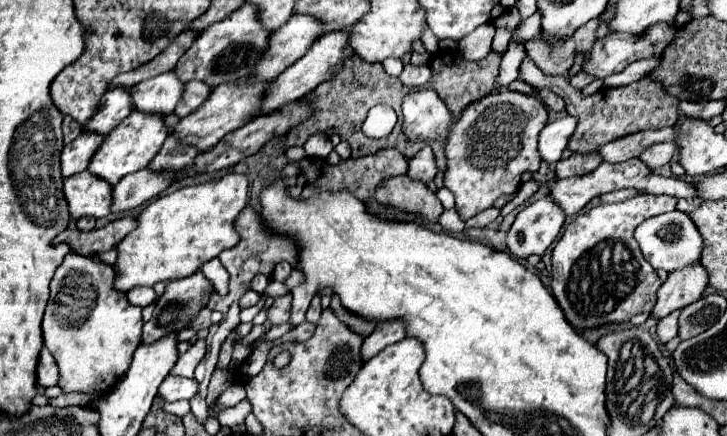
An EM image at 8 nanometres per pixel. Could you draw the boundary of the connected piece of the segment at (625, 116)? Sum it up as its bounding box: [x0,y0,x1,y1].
[520,57,678,153]

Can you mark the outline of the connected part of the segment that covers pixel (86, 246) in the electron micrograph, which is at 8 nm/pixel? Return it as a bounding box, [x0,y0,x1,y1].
[54,217,136,257]

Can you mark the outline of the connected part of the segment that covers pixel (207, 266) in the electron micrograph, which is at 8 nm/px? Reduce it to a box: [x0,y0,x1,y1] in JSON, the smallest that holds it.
[200,257,229,296]

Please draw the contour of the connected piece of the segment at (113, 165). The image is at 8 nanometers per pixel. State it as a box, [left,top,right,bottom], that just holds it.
[88,111,168,185]

